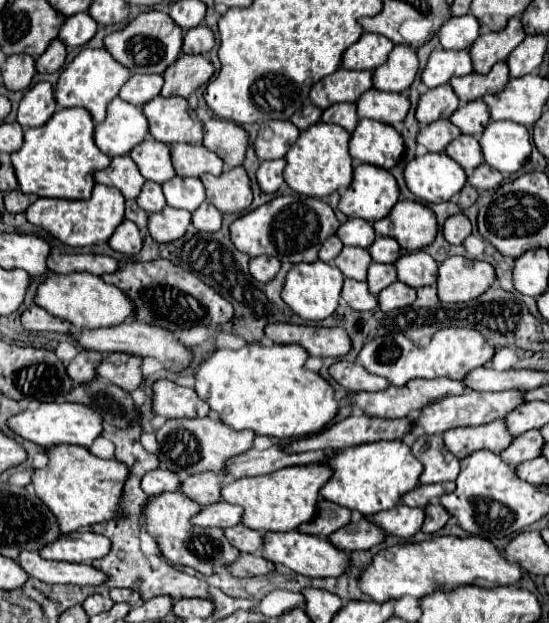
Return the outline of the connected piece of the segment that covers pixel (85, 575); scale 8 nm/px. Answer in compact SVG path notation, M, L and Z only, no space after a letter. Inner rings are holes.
M21 553L17 559L21 569L29 577L35 577L43 583L67 583L67 585L101 585L105 575L91 565L83 563L65 563L65 561L47 561L39 553Z

